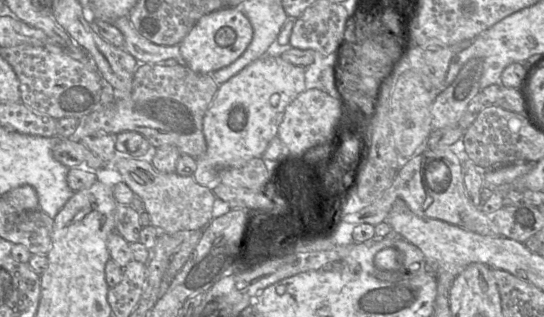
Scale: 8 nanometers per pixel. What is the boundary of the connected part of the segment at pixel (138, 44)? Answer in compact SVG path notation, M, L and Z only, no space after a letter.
M127 16L118 18L113 25L123 34L123 48L140 64L157 64L167 59L176 59L179 63L184 63L179 45L163 46L150 42L134 29Z

